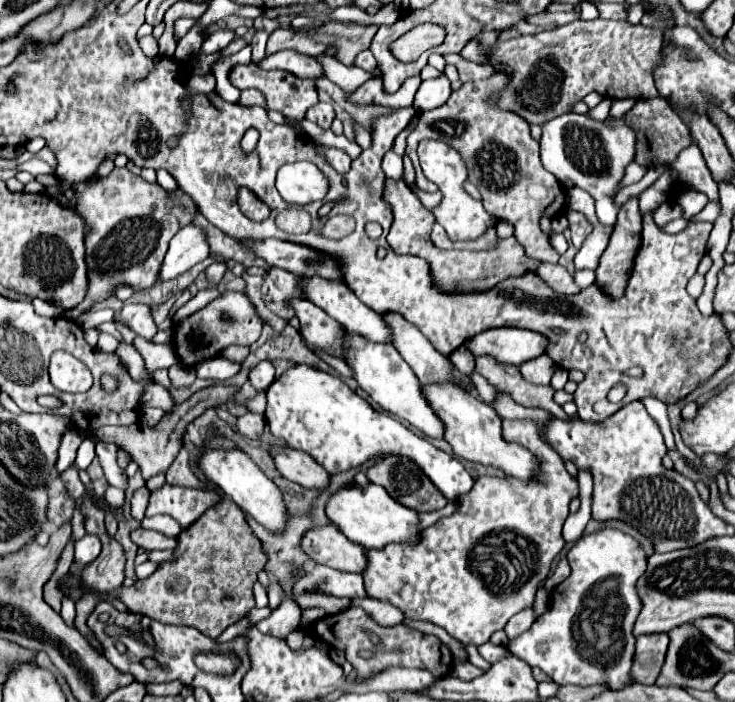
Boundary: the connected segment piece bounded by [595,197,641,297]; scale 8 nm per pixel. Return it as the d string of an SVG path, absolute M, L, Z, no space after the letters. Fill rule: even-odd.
M629 197L629 201L621 207L613 235L605 253L601 255L601 263L597 267L597 283L605 285L605 291L613 297L621 297L629 269L633 265L633 257L641 245L641 211L639 199Z

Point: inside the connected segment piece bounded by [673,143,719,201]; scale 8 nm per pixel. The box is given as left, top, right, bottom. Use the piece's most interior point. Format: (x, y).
(693, 173)

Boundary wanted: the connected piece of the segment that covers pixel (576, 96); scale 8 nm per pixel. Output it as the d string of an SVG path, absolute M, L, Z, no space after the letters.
M593 19L573 21L547 33L509 39L505 43L497 43L497 33L483 33L477 39L495 47L491 51L489 65L503 61L513 69L511 83L499 105L515 111L529 123L543 125L545 121L567 113L573 101L583 99L591 91L610 99L659 97L653 73L663 61L661 33L643 25Z

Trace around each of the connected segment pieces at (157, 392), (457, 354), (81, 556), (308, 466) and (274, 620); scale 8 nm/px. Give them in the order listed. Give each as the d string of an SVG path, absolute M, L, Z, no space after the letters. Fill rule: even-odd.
M151 385L151 391L143 393L143 407L161 407L165 413L169 413L173 409L173 401L165 387Z
M465 345L453 351L450 355L450 359L458 371L460 371L463 375L471 377L475 366L475 357Z
M85 535L81 541L75 543L75 559L81 563L81 565L87 565L91 563L101 551L101 541L97 535Z
M285 447L285 449L277 449L273 457L275 457L275 465L279 473L285 479L299 483L305 489L315 489L315 491L321 491L329 485L329 473L303 451Z
M285 595L283 601L281 601L281 605L277 607L277 611L273 611L271 617L259 621L257 629L261 633L285 639L293 629L299 627L299 621L301 621L301 609L299 609L299 605L293 601L293 597Z

